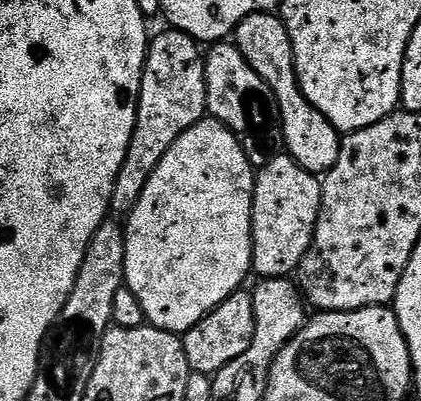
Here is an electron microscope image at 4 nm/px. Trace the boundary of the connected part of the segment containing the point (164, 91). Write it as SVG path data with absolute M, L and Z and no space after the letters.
M166 30L156 39L154 36L147 48L137 121L129 141L129 153L125 153L125 161L117 173L111 194L111 211L119 217L126 216L135 208L141 189L145 189L145 181L153 177L153 169L157 169L161 157L165 157L169 145L208 114L204 52L200 44L184 31Z

